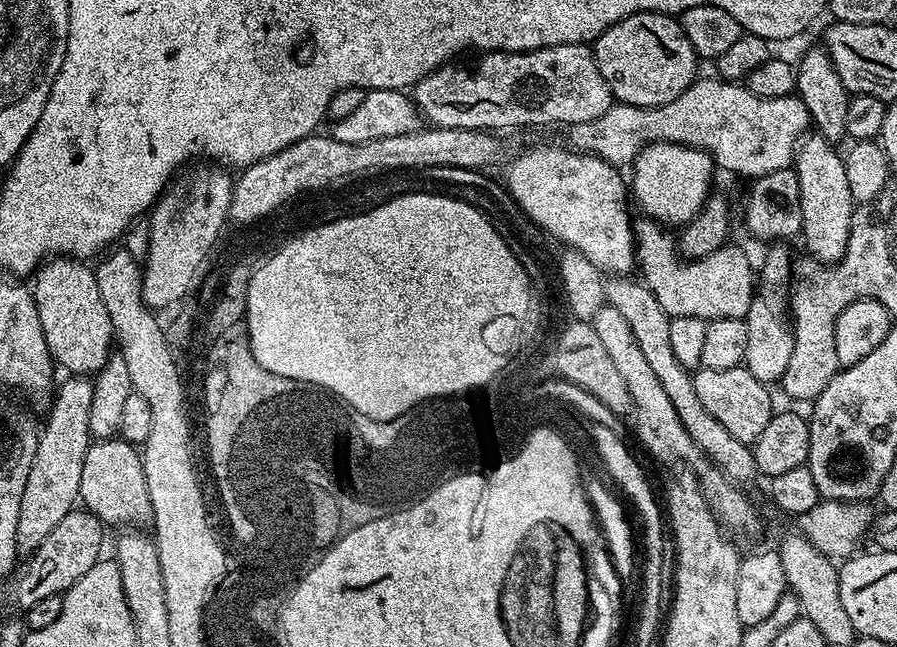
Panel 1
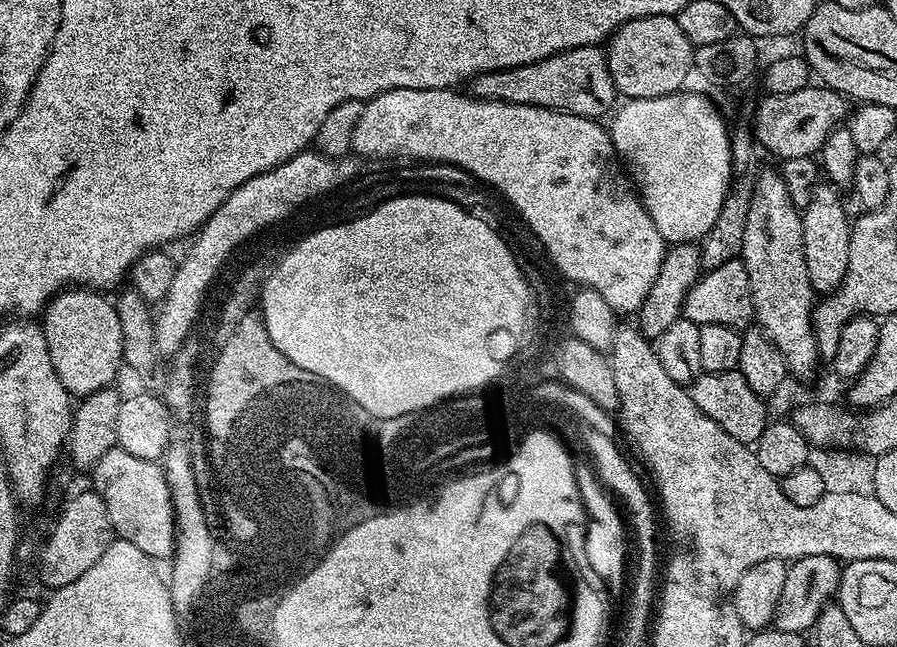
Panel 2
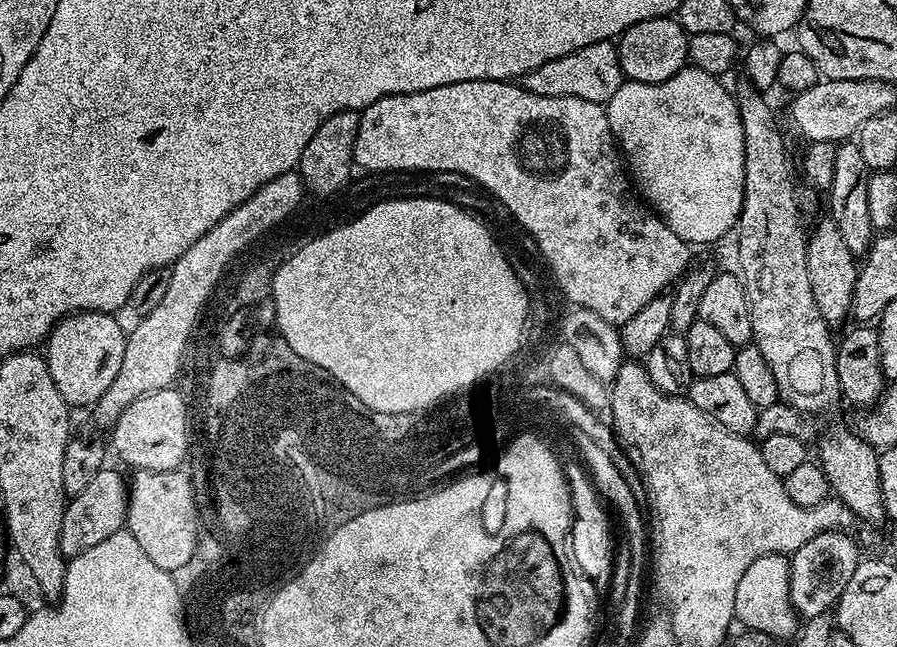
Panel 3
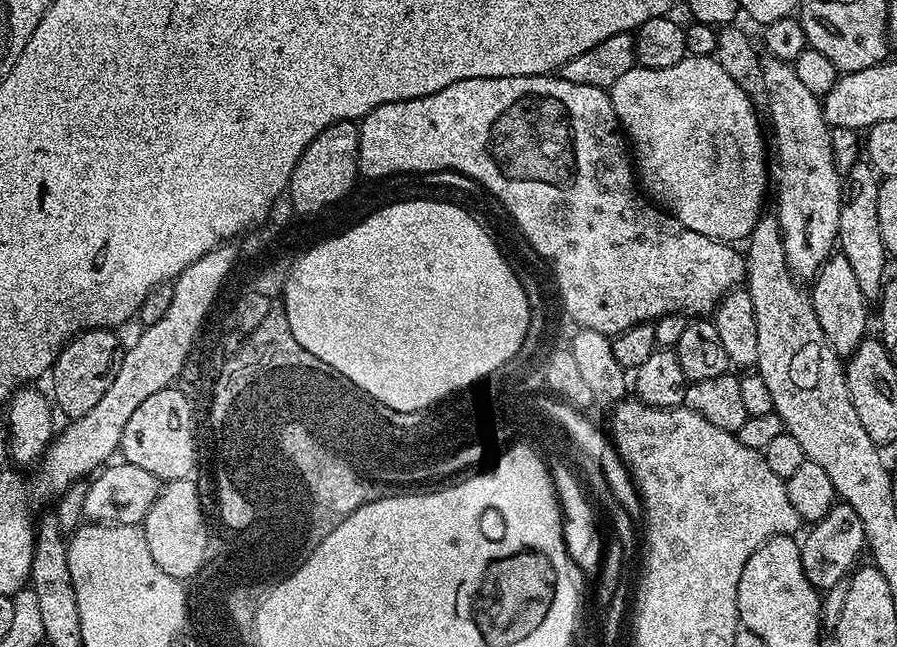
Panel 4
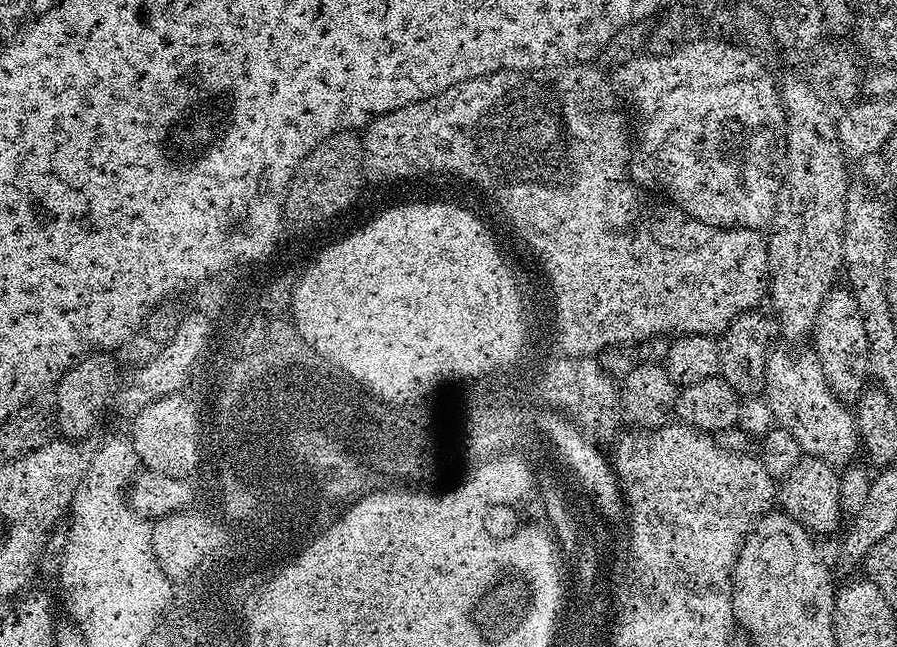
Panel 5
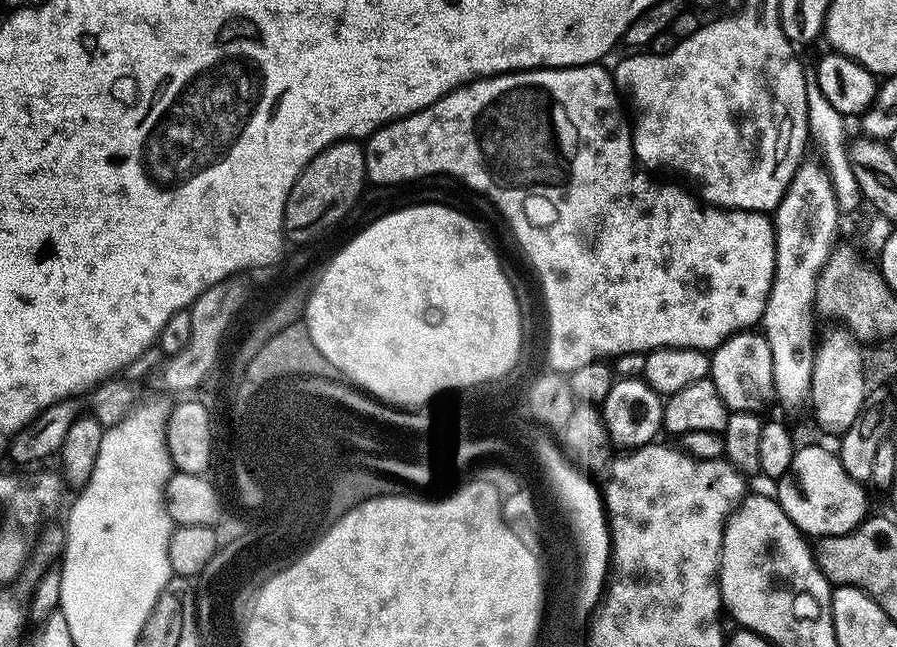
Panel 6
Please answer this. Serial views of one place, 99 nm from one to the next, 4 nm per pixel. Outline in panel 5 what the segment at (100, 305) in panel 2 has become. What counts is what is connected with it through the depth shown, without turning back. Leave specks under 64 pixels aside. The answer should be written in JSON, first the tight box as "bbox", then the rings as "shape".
{"bbox":[54,350,118,441],"shape":[[[108,350],[89,352],[88,355],[77,360],[72,367],[67,368],[60,381],[54,385],[54,393],[56,392],[54,424],[63,439],[87,441],[87,436],[99,426],[100,419],[103,418],[104,411],[108,408],[108,400],[110,404],[114,389],[118,384],[116,360],[112,356],[115,355]]]}

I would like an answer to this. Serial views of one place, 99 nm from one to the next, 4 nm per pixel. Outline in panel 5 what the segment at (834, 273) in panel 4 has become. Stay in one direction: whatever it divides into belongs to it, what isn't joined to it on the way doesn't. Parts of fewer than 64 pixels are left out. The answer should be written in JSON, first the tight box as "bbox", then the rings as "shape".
{"bbox":[810,286,870,402],"shape":[[[833,286],[818,309],[810,333],[810,344],[822,362],[822,372],[830,382],[830,390],[835,396],[845,402],[855,402],[860,399],[870,380],[868,366],[868,351],[866,330],[862,326],[862,314],[858,310],[858,302],[854,302],[854,294],[844,286]]]}

